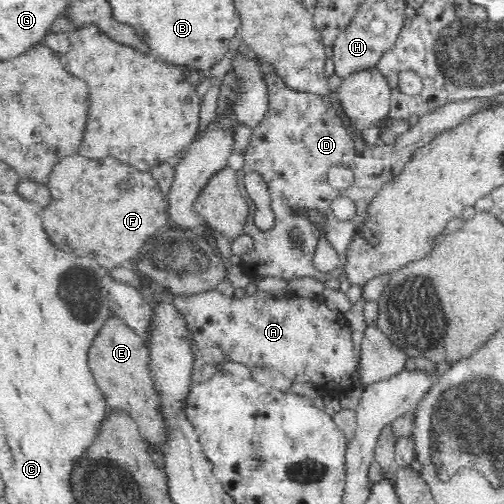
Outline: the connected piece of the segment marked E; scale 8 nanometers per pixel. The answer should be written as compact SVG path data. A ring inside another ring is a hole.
M110 316L92 343L89 356L89 368L92 368L96 385L104 392L108 406L114 408L115 414L128 414L130 419L139 426L145 445L152 446L156 448L156 452L166 455L166 444L170 444L174 432L166 410L172 409L166 409L162 391L156 389L156 377L152 371L149 347L136 332L126 327L122 321Z

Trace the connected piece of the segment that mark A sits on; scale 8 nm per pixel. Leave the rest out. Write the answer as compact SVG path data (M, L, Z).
M256 287L256 292L250 294L250 296L244 295L243 298L237 298L230 294L221 293L220 291L214 290L204 290L202 292L194 292L188 295L180 295L174 294L172 298L172 303L170 303L174 309L176 309L176 313L178 316L182 318L184 321L184 327L187 328L187 332L190 335L190 339L194 343L194 347L196 348L197 353L194 354L196 358L202 360L203 363L217 364L222 361L238 361L247 365L248 368L252 368L254 365L259 365L263 368L266 367L275 367L280 373L284 374L284 376L292 382L298 383L314 383L317 386L323 385L328 382L337 383L337 387L342 390L344 393L346 390L349 390L355 380L355 373L357 370L356 366L356 356L354 355L354 342L351 337L351 330L346 322L344 322L344 315L342 313L336 313L336 311L332 311L332 314L328 316L328 312L326 312L326 316L324 316L324 312L320 312L318 308L322 308L322 303L320 300L310 299L307 297L298 297L294 294L287 293L282 298L276 298L274 295L270 293L264 292L264 290L259 290Z

